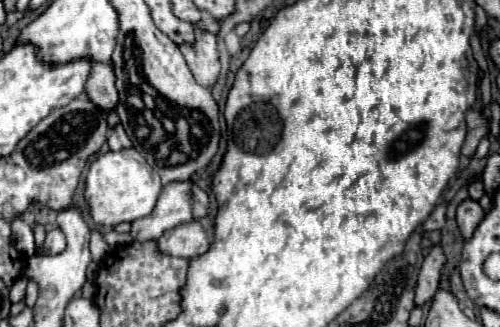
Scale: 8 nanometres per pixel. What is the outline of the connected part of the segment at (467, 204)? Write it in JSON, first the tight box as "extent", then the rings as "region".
{"extent":[456,199,484,239],"region":[[[466,199],[458,205],[456,209],[456,223],[458,223],[458,231],[462,235],[462,239],[470,239],[474,229],[478,227],[478,223],[484,219],[484,211],[478,205],[478,201],[474,199]]]}

